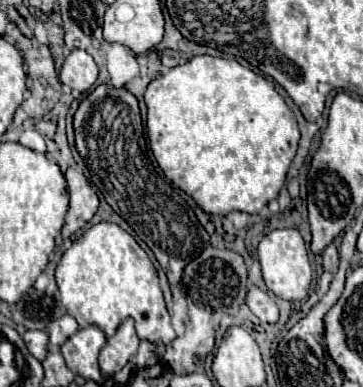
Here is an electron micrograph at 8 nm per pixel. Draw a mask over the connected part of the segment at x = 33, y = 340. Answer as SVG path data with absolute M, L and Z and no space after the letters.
M28 331L28 333L24 335L24 341L26 341L30 353L32 353L36 359L44 361L44 357L46 357L46 353L48 353L48 341L50 341L50 339L48 339L48 333L44 333L44 331Z

